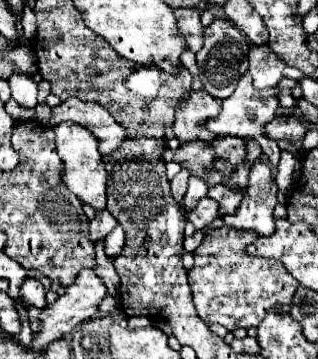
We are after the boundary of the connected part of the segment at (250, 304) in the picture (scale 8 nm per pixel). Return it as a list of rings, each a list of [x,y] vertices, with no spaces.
[[[221,227],[211,231],[195,251],[195,267],[189,271],[189,285],[199,317],[211,325],[219,323],[227,331],[237,327],[257,327],[269,311],[289,311],[299,283],[287,273],[281,261],[251,257],[243,251],[258,234],[253,230],[238,231]]]

